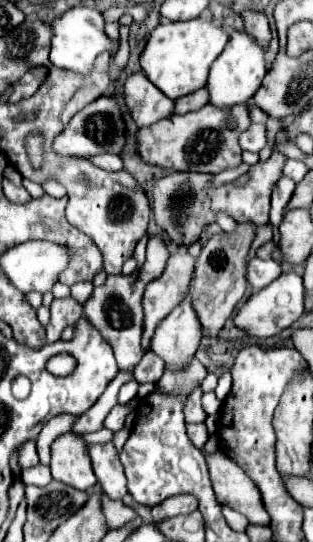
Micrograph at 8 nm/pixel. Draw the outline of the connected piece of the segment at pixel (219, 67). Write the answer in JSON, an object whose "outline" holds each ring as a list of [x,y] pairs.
{"outline":[[[233,32],[225,50],[209,68],[209,80],[207,80],[209,102],[217,108],[247,104],[253,98],[253,94],[259,90],[263,76],[267,72],[263,56],[265,56],[265,48],[261,48],[247,32]]]}

